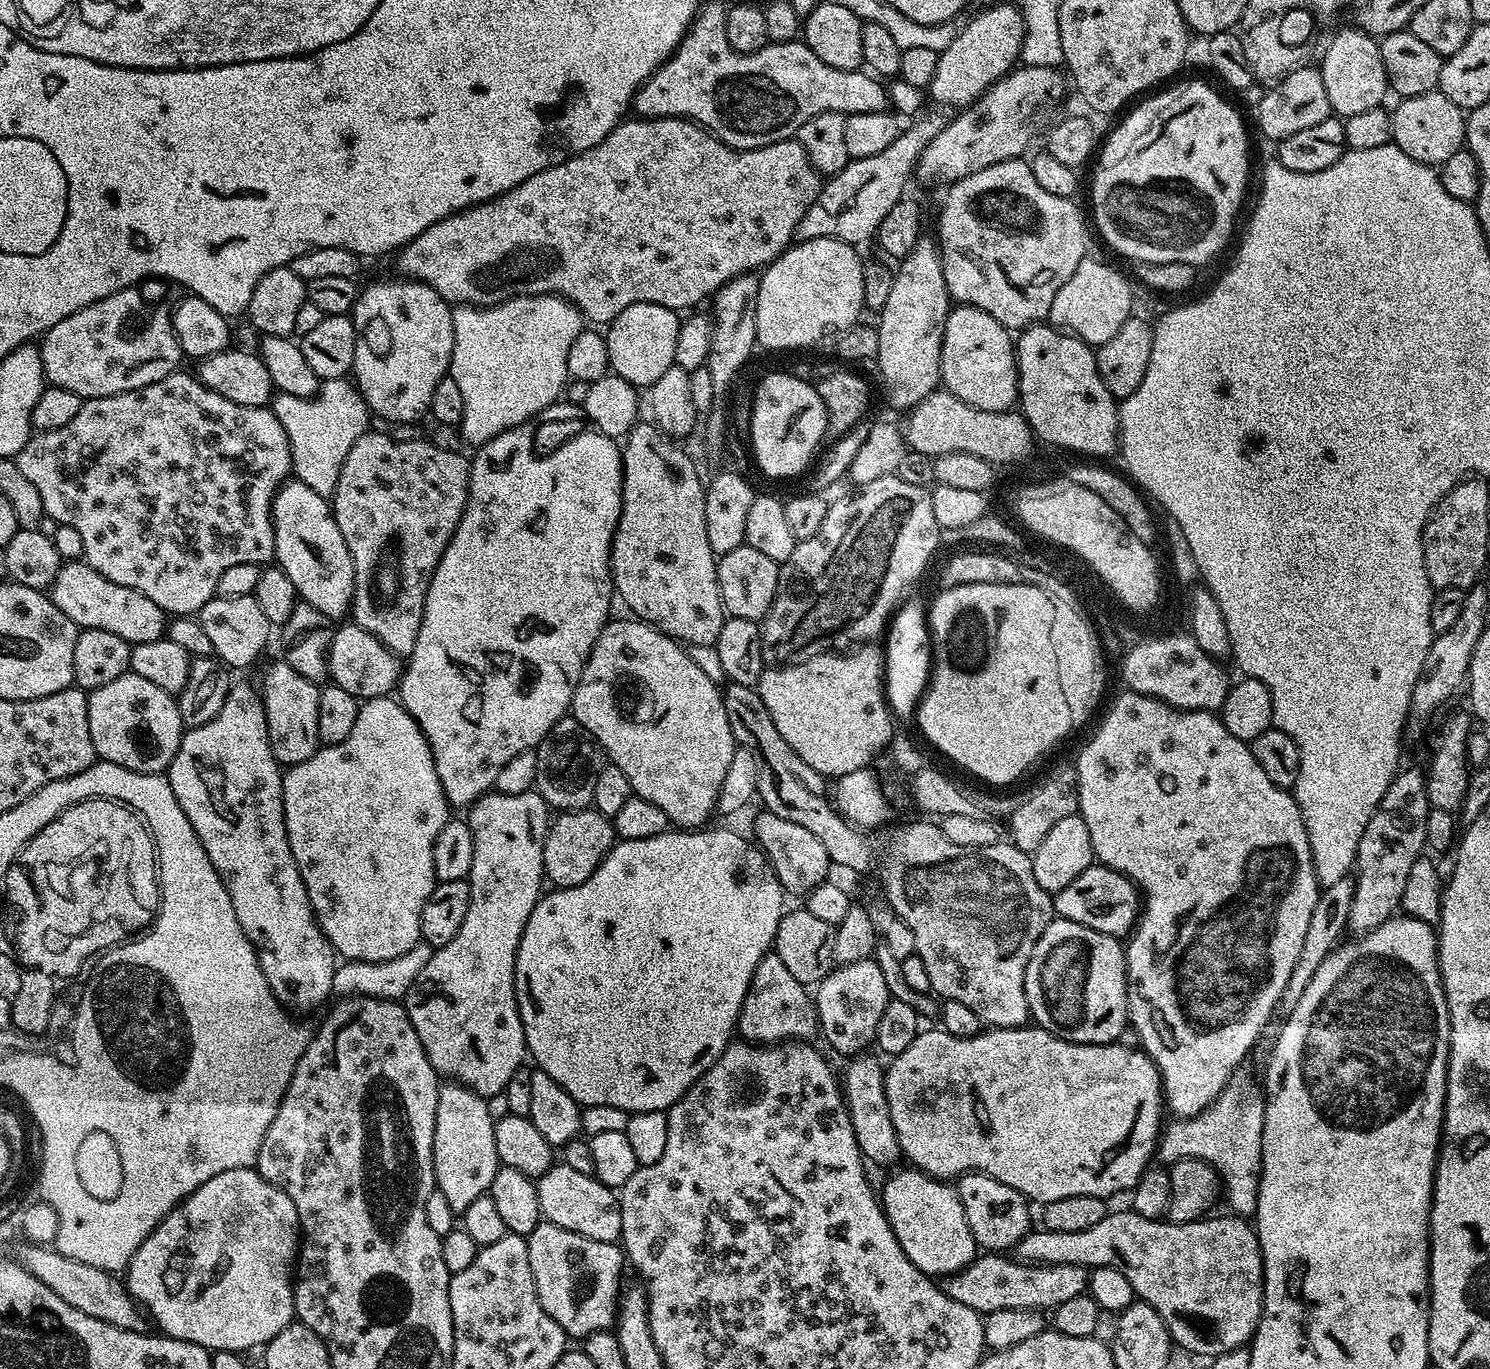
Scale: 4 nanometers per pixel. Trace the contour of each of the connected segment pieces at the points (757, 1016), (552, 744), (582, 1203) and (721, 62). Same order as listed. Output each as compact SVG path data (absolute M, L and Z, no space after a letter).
M769 954L762 958L762 962L758 962L758 966L754 970L754 978L750 982L748 993L742 1002L738 1032L739 1035L744 1035L741 1037L745 1041L766 1045L781 1042L808 1042L813 1039L812 1035L817 1035L818 1017L813 997L810 995L809 989L800 984L798 978L794 978L794 974L790 974L790 970L786 970L782 958Z
M565 718L546 734L539 748L535 749L538 762L535 791L548 804L549 809L560 812L578 812L589 807L594 798L598 774L606 763L604 749L576 720Z
M563 1162L553 1163L545 1176L536 1180L541 1217L562 1230L594 1238L594 1242L617 1243L622 1234L622 1210L617 1193L593 1175L578 1173Z
M705 3L693 20L691 29L687 36L680 44L679 48L672 53L670 59L656 71L646 83L636 92L634 101L634 112L637 117L651 118L654 116L683 116L686 120L692 120L701 128L711 132L717 136L722 143L728 144L732 148L761 148L767 144L773 144L779 140L790 140L796 135L796 131L804 125L810 118L814 118L818 114L826 114L827 112L843 112L849 116L854 114L870 114L871 112L882 112L889 107L888 96L884 93L884 88L879 79L875 75L869 74L864 70L851 72L850 70L834 70L834 66L826 66L826 62L822 62L822 58L818 58L818 54L814 54L814 50L810 50L808 45L799 39L782 40L779 42L770 42L762 50L751 52L750 54L742 54L736 52L730 46L730 42L726 38L726 26L724 25L725 5Z

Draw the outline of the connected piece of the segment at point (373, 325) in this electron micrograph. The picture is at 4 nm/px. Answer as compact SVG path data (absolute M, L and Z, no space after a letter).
M407 278L399 279L400 280L380 280L377 284L370 285L365 292L363 289L363 291L357 295L356 305L352 307L350 313L352 323L355 324L358 333L351 375L354 377L354 383L361 395L364 396L364 400L368 404L368 409L372 414L375 414L377 417L380 415L382 419L389 420L392 424L412 424L423 412L425 415L425 413L431 409L434 390L438 386L440 379L449 375L452 367L452 351L454 350L454 322L452 321L453 305L449 304L447 300L443 300L433 288L426 286L422 282Z

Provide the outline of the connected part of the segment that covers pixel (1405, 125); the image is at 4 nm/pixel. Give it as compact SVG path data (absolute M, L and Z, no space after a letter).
M1433 90L1417 96L1405 96L1392 113L1392 143L1399 146L1402 154L1410 154L1418 162L1439 166L1466 144L1466 112L1446 94Z

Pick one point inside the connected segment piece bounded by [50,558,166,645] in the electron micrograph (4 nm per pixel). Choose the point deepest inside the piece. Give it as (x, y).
(89, 600)

